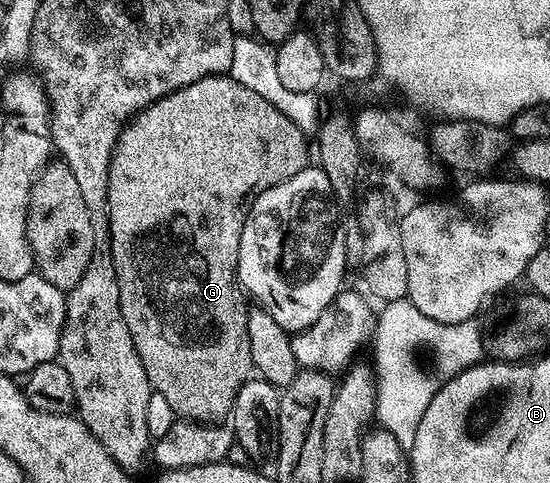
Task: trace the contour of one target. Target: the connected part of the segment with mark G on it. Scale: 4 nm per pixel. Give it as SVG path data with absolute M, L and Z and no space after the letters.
M229 76L201 78L184 88L172 91L158 98L151 106L138 111L118 131L118 142L110 156L108 171L108 188L106 192L106 222L110 225L110 247L108 253L114 265L116 284L120 288L120 308L124 316L124 324L128 324L128 332L132 332L132 344L144 364L144 372L148 376L151 387L164 396L182 420L193 420L203 424L222 420L234 409L234 397L238 389L252 374L252 356L248 348L248 316L250 310L246 302L248 298L238 284L238 249L240 236L244 232L246 218L250 214L252 204L265 190L296 176L301 170L307 169L312 162L312 150L306 147L307 135L292 122L282 111L278 111L272 103L257 95L256 92L236 83Z

